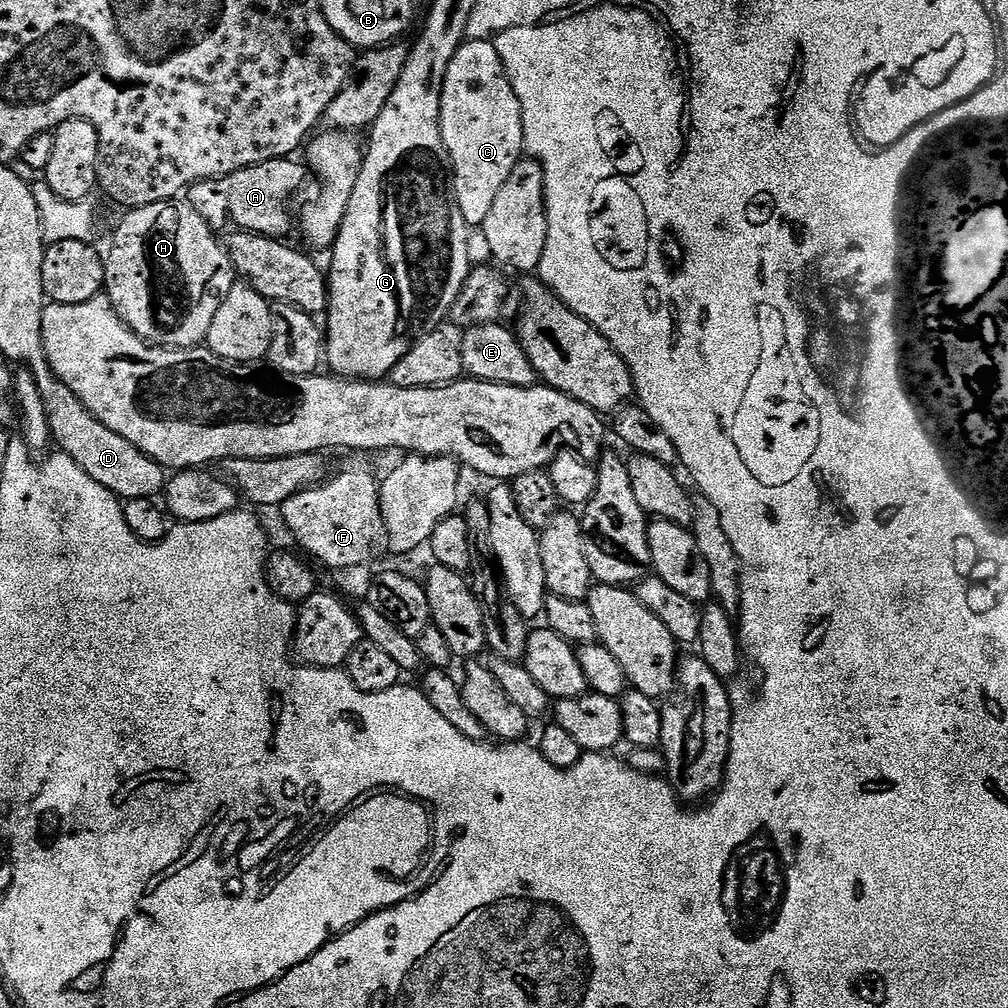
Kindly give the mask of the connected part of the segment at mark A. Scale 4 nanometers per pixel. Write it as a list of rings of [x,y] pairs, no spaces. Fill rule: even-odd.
[[[292,158],[271,160],[243,168],[234,174],[203,180],[188,189],[187,203],[209,222],[229,216],[237,229],[257,232],[260,236],[287,237],[287,232],[294,228],[294,212],[288,209],[288,203],[292,195],[310,180],[309,169],[303,163],[295,164],[294,161]]]

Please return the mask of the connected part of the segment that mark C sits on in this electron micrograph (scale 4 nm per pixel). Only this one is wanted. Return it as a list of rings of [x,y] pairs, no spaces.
[[[465,39],[458,54],[454,54],[442,86],[440,129],[458,210],[462,210],[469,229],[479,229],[494,207],[498,190],[502,190],[506,178],[510,178],[514,166],[525,155],[518,94],[514,94],[502,58],[498,58],[498,50],[491,42]]]

